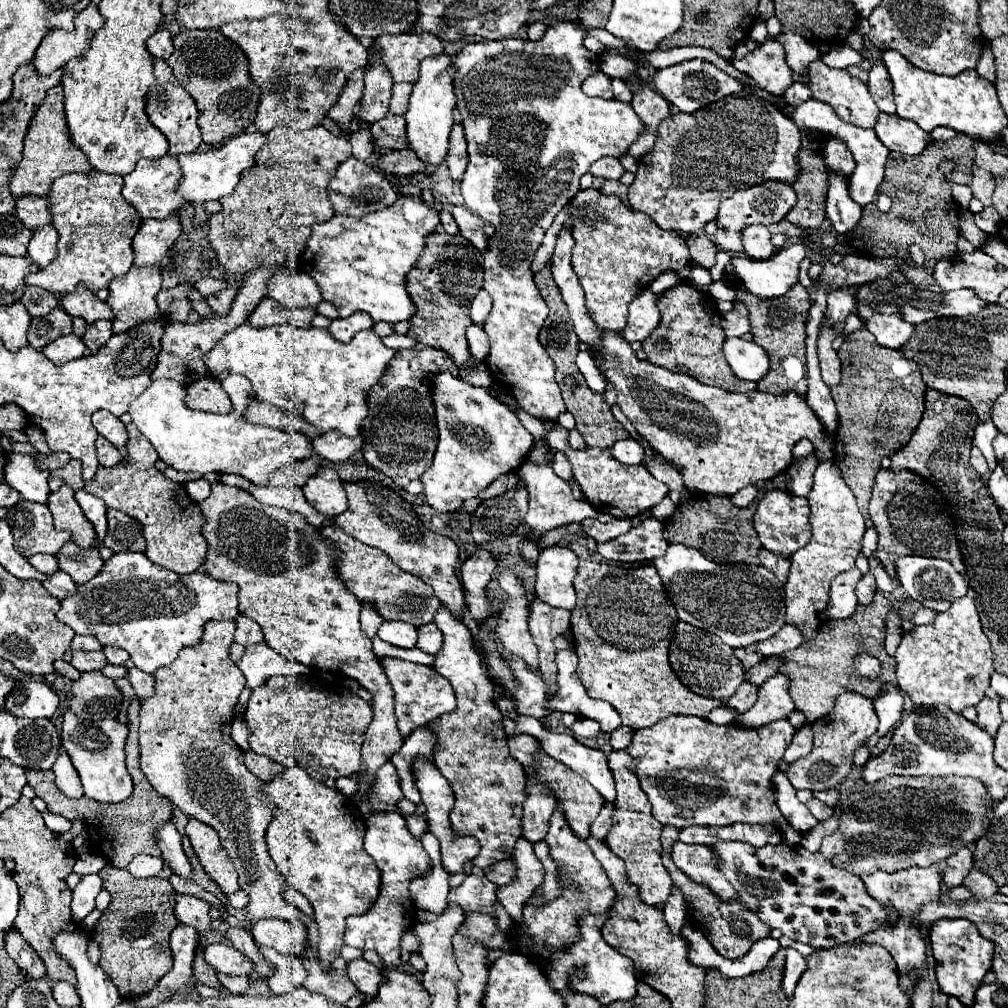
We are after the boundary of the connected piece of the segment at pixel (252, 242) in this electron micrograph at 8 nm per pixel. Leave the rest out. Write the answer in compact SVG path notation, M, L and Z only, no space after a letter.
M324 126L310 130L274 128L268 134L268 142L256 152L256 164L240 174L240 182L230 196L220 198L222 210L208 222L208 240L230 274L228 286L236 290L242 276L254 266L284 264L286 256L302 254L310 238L310 226L334 216L328 184L350 152L350 142L330 134Z

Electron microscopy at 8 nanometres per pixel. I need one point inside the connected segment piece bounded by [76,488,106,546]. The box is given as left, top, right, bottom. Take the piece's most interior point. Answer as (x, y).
(94, 509)

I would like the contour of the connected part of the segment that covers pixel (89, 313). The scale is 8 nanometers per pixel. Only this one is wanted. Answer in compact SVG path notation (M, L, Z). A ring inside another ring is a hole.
M84 284L76 286L76 292L64 294L60 300L60 306L70 314L70 316L80 316L88 324L96 320L112 320L112 308L98 300L94 292L88 292Z

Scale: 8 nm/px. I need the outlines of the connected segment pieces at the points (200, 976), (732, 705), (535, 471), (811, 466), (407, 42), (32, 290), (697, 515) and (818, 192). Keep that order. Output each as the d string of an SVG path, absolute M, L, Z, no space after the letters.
M198 948L198 954L194 958L194 964L192 964L192 978L194 982L200 982L200 984L206 984L206 986L212 986L216 988L218 986L218 978L216 978L216 972L210 970L208 964L204 964L204 958L202 958L202 948Z
M744 682L744 684L740 684L740 688L736 690L736 694L730 696L728 700L724 700L722 704L728 706L730 710L738 710L738 714L744 714L750 706L754 706L756 694L758 694L758 686L754 686L754 684L750 684L750 682Z
M544 422L544 432L542 432L542 442L546 444L548 448L548 454L544 458L542 464L538 462L532 462L530 458L526 462L520 464L520 468L516 470L516 474L524 480L524 488L528 490L528 512L524 516L526 524L532 528L534 532L534 538L538 538L540 534L552 530L552 528L558 528L558 526L564 526L568 522L582 522L586 518L596 518L596 510L586 502L586 500L576 500L572 496L572 490L568 486L568 482L560 480L554 470L552 470L552 462L554 462L554 452L550 450L548 442L546 442L546 434L554 428L556 422Z
M810 454L808 458L802 458L800 462L794 462L788 466L786 474L788 474L788 490L794 494L794 496L808 496L808 492L812 490L812 476L814 476L814 470L816 470L818 462L816 462L816 456Z
M408 32L408 34L382 34L368 46L372 58L380 52L384 66L394 82L416 82L418 66L424 58L440 56L444 52L442 40L432 32Z
M24 286L22 302L28 308L30 316L46 316L58 306L58 300L52 292L44 288L36 288L36 286Z
M694 496L690 504L684 504L680 512L676 512L664 524L664 540L670 544L684 544L702 552L708 560L714 562L746 562L746 564L760 564L758 550L760 540L752 526L756 504L748 508L738 508L732 504L728 496Z
M802 148L798 152L798 162L802 166L802 174L794 184L798 202L786 218L800 228L820 228L826 220L824 204L828 190L828 172L824 160L816 150Z

